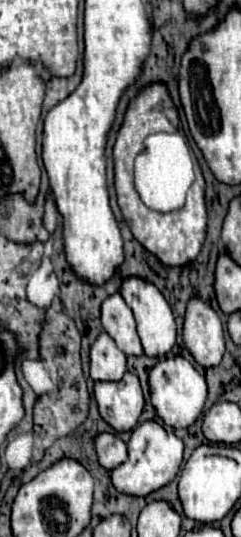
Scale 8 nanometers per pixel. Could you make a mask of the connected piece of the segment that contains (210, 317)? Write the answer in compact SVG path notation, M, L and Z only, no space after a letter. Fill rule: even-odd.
M193 298L187 304L183 342L197 364L213 368L221 362L225 352L223 328L217 312L203 300Z

